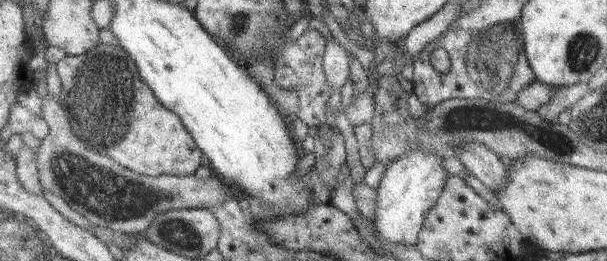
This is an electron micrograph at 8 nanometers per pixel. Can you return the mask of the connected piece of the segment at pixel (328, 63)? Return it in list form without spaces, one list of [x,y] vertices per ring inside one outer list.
[[[327,40],[323,56],[323,69],[334,91],[341,90],[349,79],[349,52],[336,40]]]

